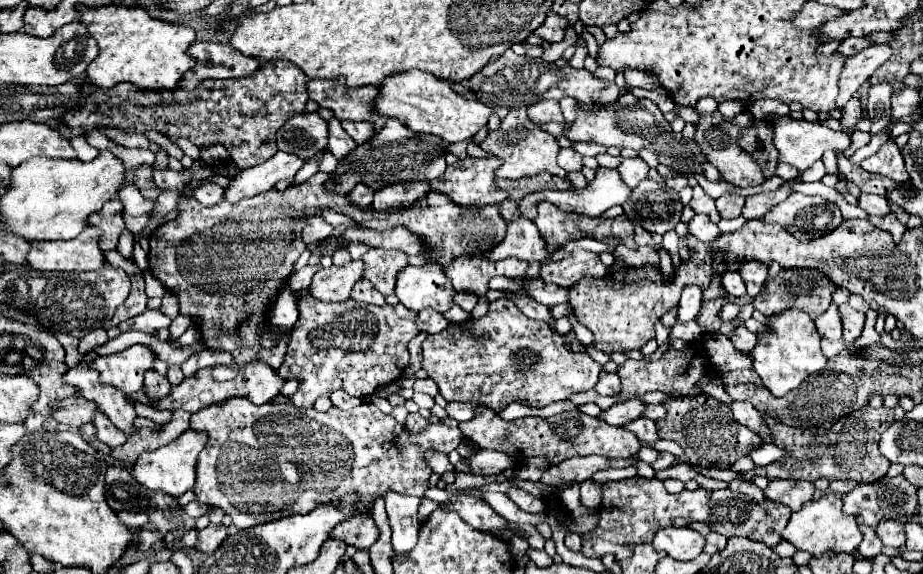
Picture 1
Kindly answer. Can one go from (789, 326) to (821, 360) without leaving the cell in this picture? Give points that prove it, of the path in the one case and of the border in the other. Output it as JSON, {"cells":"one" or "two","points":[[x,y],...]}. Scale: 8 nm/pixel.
{"cells":"one","points":[[794,353]]}

